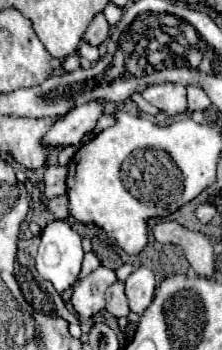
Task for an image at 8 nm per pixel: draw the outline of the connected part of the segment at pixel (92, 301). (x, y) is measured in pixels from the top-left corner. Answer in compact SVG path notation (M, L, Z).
M97 267L93 273L89 273L85 279L79 281L79 285L73 289L71 303L79 317L89 319L95 317L99 311L105 309L105 291L109 285L117 281L115 271L107 267Z

